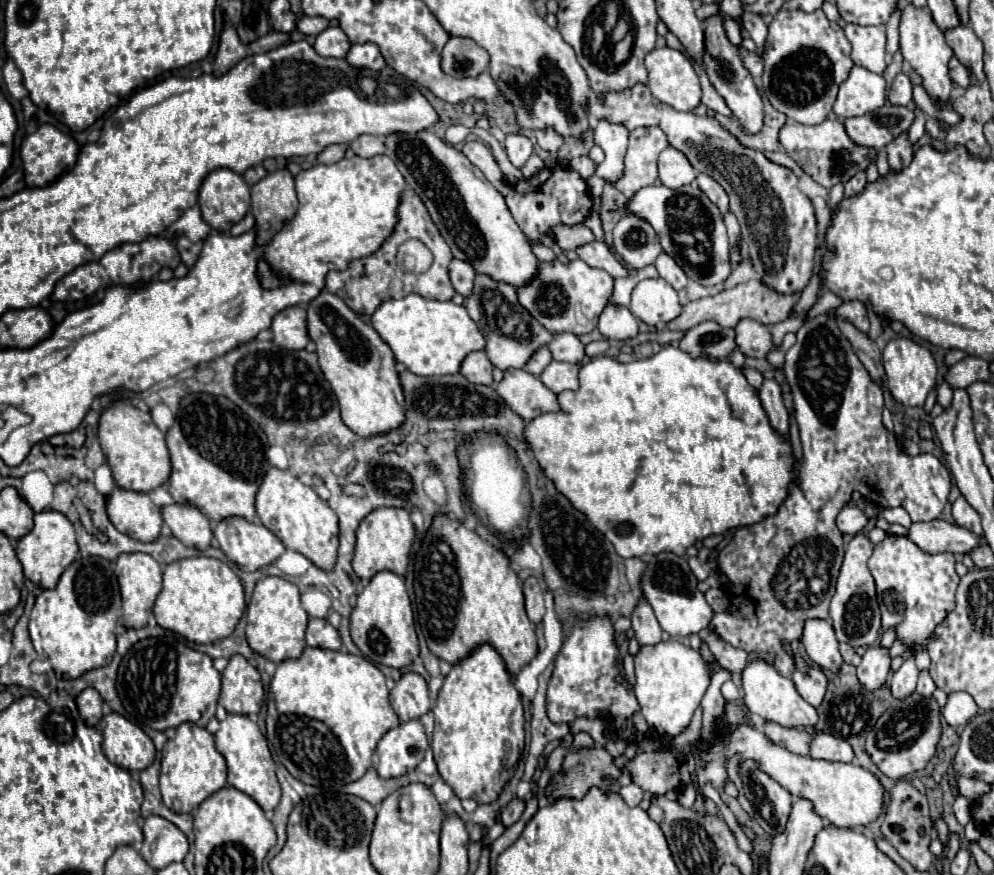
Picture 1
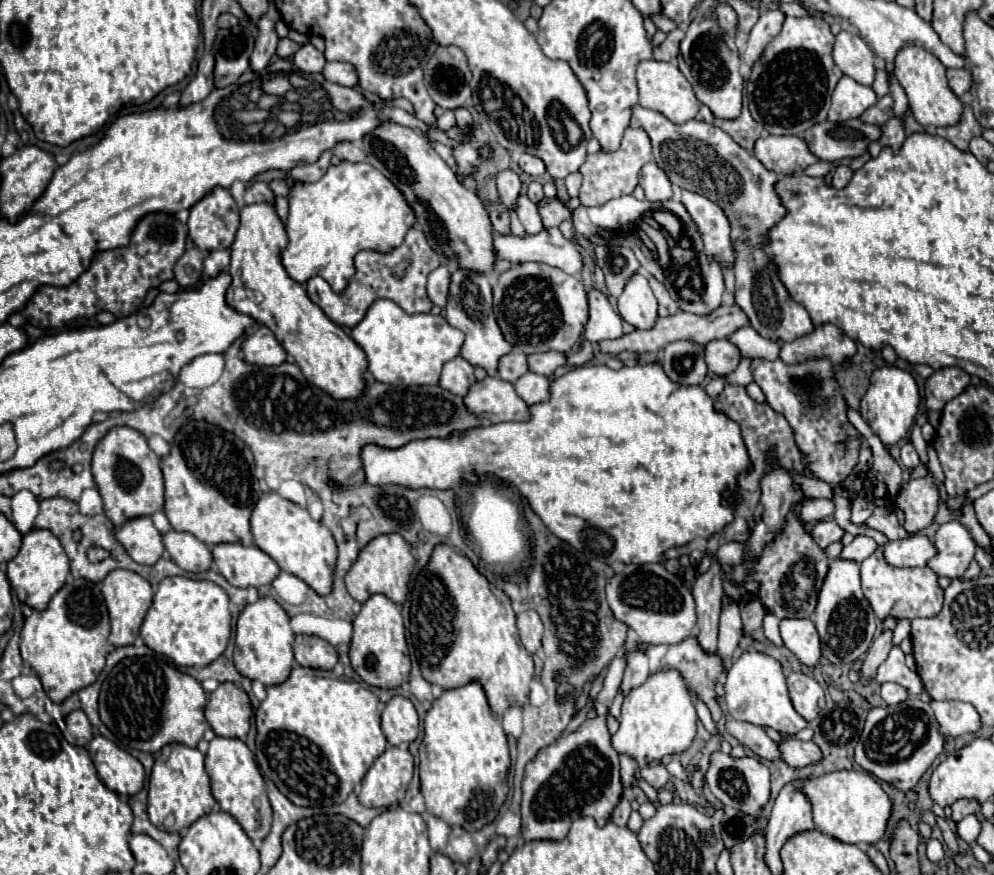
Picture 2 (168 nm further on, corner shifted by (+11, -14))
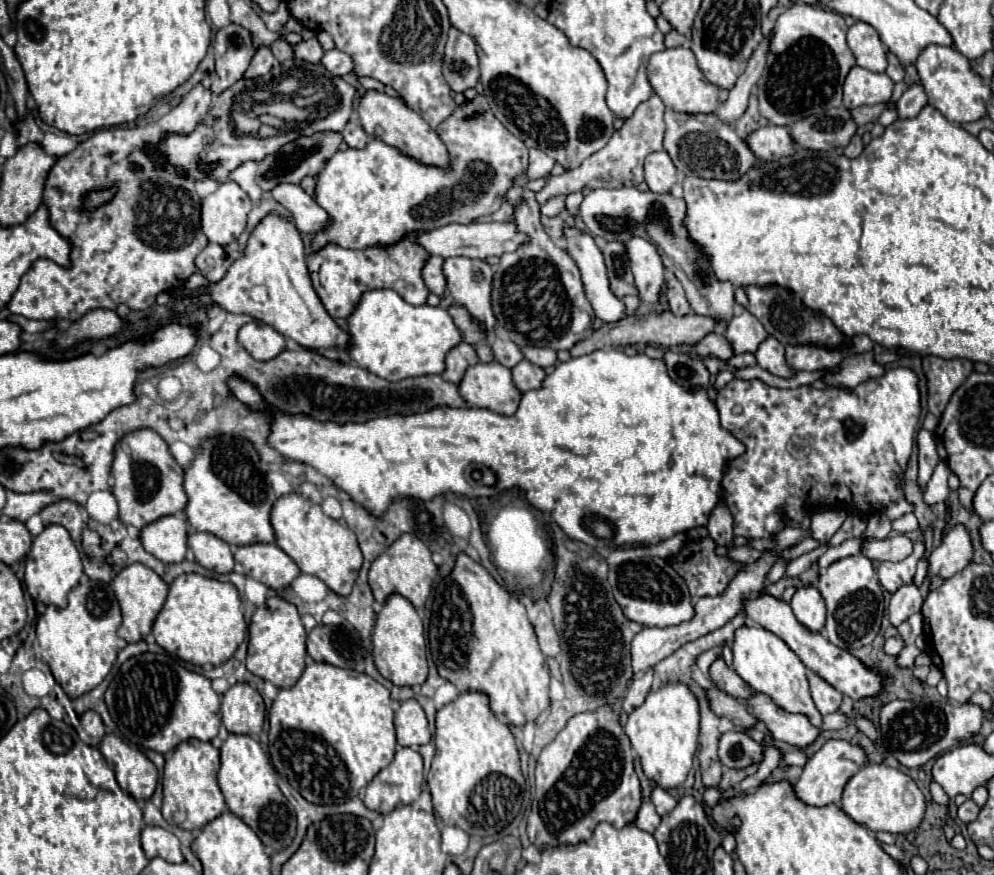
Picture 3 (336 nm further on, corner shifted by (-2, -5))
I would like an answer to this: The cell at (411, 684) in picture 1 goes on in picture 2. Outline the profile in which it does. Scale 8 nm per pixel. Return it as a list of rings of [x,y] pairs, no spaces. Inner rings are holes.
[[[393,696],[381,714],[381,728],[393,746],[413,742],[419,734],[419,718],[413,702],[405,696]]]

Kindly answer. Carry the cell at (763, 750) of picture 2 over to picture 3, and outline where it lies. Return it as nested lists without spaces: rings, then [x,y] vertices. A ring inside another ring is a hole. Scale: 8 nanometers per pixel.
[[[710,687],[706,689],[706,697],[710,701],[710,709],[718,715],[718,717],[726,717],[730,719],[736,727],[742,727],[742,729],[748,729],[756,723],[756,717],[746,709],[746,705],[726,693],[722,693],[720,689],[716,687]]]

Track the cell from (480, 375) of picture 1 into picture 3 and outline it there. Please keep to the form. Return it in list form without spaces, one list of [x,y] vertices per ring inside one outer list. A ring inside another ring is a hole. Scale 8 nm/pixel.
[[[458,343],[446,355],[446,369],[442,373],[442,379],[452,381],[452,383],[460,383],[464,373],[466,373],[466,369],[470,365],[476,365],[476,363],[478,363],[478,357],[476,357],[474,347],[466,345],[466,343]]]

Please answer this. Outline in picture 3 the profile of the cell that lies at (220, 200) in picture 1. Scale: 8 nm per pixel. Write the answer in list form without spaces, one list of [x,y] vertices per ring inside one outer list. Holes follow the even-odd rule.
[[[226,181],[218,191],[202,201],[202,231],[210,243],[234,243],[246,229],[252,201],[234,181]]]

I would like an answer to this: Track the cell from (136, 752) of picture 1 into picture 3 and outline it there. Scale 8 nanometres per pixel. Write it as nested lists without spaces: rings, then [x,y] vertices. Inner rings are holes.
[[[106,735],[100,743],[100,753],[116,775],[120,789],[136,801],[148,801],[158,783],[154,763],[138,749],[130,749],[116,735]]]

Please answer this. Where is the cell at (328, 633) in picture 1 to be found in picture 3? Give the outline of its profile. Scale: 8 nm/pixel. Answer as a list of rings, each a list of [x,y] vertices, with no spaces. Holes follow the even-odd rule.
[[[318,625],[308,633],[306,649],[314,661],[364,671],[362,639],[356,629],[352,633],[344,625]]]

